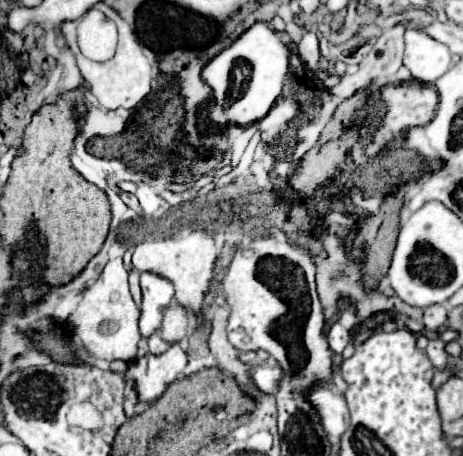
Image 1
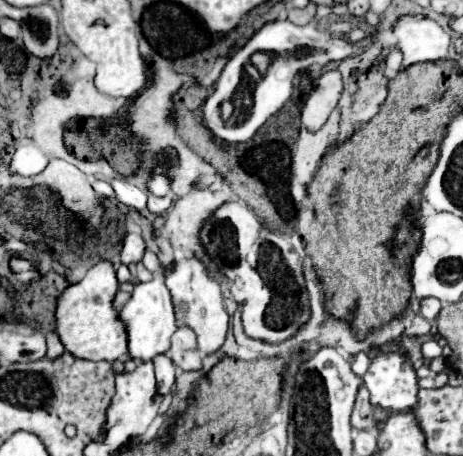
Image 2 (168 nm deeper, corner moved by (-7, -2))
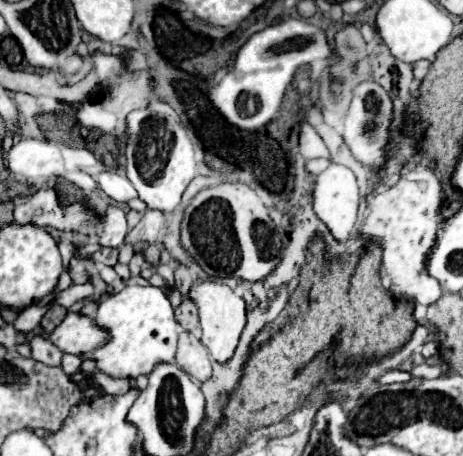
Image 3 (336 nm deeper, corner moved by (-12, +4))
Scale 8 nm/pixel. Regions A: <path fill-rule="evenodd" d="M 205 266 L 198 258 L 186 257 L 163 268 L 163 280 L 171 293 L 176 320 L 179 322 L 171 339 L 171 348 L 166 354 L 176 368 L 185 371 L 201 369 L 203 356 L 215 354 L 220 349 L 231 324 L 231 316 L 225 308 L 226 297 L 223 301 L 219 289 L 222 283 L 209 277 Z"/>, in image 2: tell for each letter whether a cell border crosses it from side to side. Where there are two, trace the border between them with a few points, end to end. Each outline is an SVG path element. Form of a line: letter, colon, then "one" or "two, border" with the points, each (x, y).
A: two, border (179, 325), (188, 326), (193, 331), (197, 348), (203, 355)

